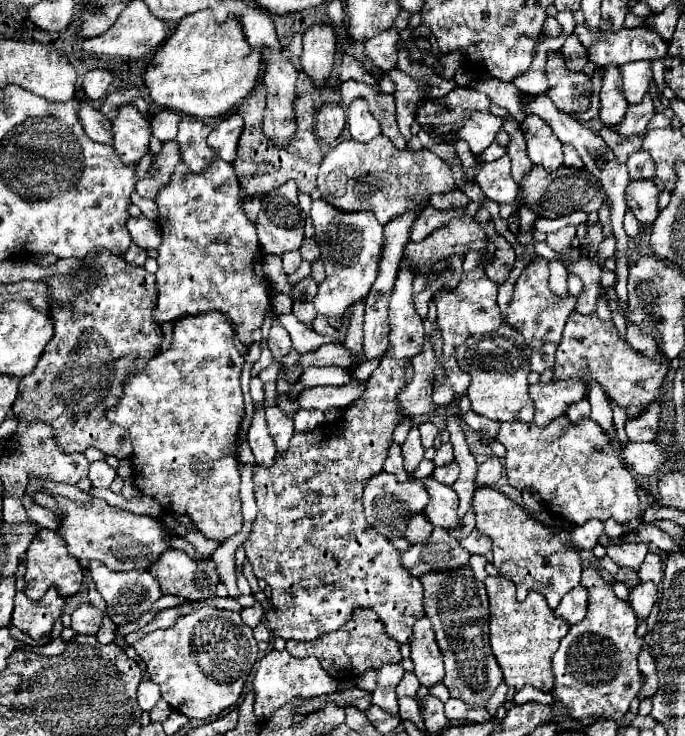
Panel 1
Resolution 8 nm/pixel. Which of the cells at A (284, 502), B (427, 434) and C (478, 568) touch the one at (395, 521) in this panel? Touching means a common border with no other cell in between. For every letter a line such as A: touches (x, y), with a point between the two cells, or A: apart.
A: touches (364, 509)
B: apart
C: apart

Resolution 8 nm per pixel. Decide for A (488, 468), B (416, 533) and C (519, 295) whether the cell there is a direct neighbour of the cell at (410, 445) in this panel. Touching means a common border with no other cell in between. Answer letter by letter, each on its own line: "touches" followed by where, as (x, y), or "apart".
A: apart
B: apart
C: apart

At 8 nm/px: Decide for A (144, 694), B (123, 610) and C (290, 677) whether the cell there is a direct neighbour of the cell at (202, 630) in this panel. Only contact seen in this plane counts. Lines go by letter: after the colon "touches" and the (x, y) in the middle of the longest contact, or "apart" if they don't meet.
A: touches (156, 684)
B: apart
C: touches (256, 663)

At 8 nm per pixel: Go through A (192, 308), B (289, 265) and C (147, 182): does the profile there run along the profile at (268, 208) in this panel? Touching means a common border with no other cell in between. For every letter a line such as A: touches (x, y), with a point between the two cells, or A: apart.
A: touches (258, 239)
B: touches (289, 251)
C: apart

